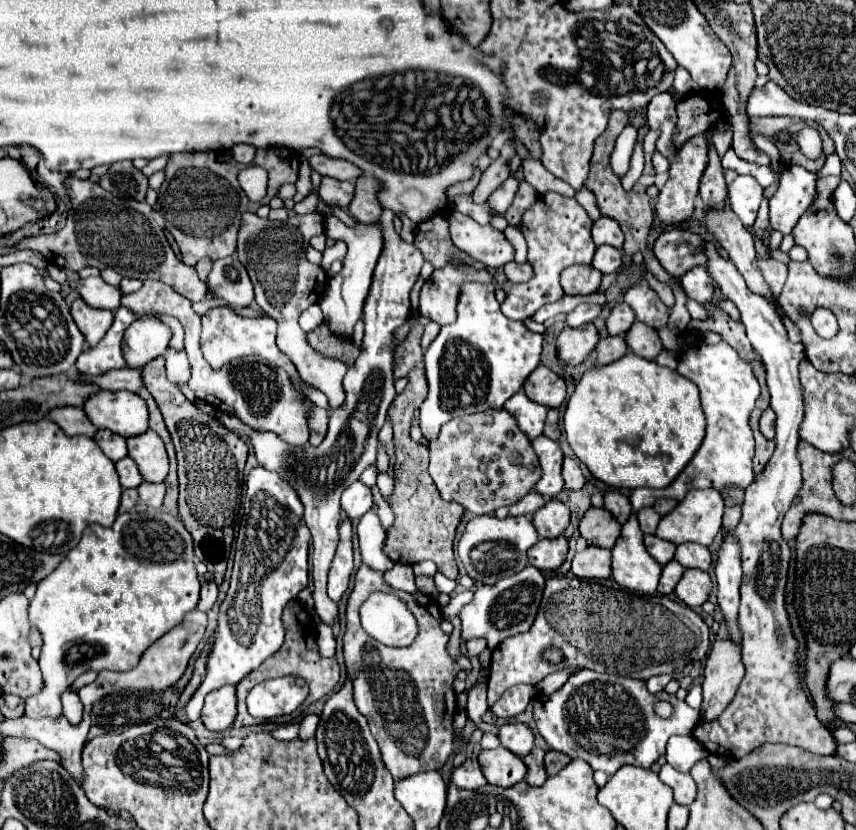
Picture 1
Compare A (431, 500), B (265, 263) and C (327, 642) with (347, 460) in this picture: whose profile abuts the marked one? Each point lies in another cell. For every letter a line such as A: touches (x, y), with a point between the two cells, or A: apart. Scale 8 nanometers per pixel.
A: touches (390, 405)
B: touches (343, 390)
C: touches (326, 624)

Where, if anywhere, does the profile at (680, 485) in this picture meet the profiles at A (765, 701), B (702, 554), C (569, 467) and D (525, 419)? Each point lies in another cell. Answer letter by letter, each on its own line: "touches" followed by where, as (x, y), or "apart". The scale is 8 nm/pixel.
A: touches (751, 483)
B: apart
C: apart
D: apart

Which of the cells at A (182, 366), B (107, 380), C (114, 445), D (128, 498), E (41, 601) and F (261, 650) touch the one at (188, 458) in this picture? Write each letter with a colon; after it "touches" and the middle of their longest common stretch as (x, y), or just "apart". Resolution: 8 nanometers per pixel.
A: touches (165, 371)
B: touches (141, 378)
C: apart
D: apart
E: touches (190, 535)
F: touches (243, 491)

